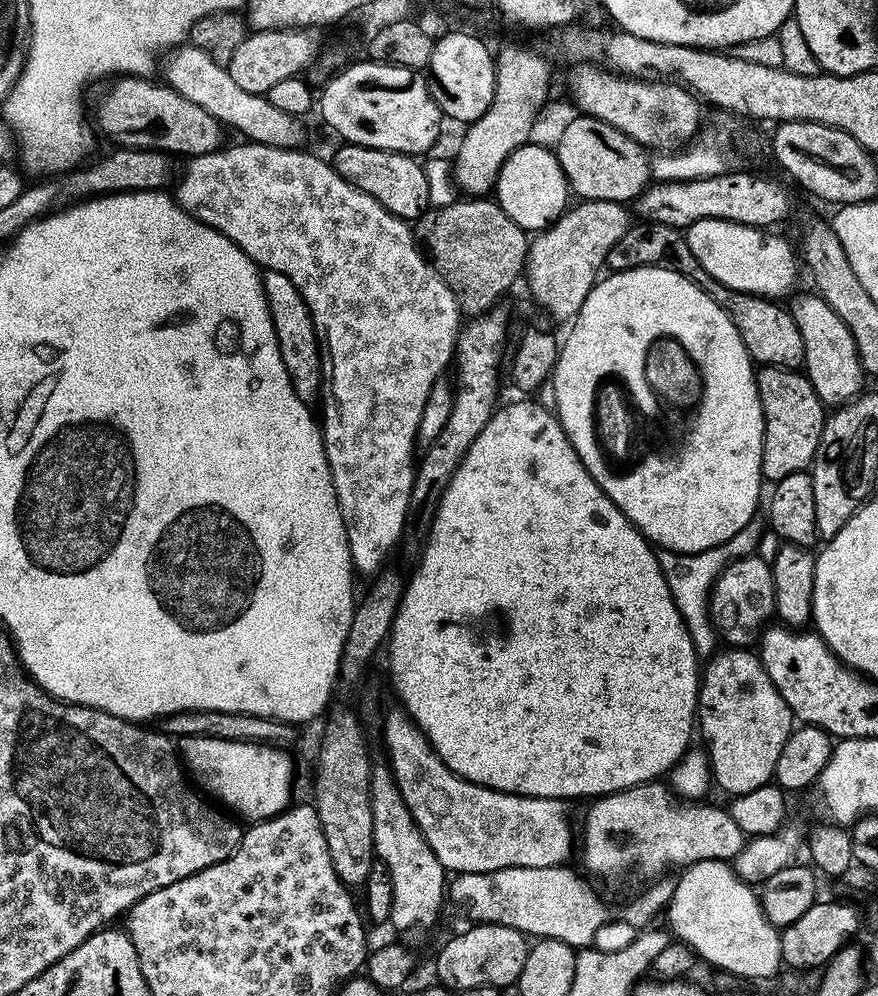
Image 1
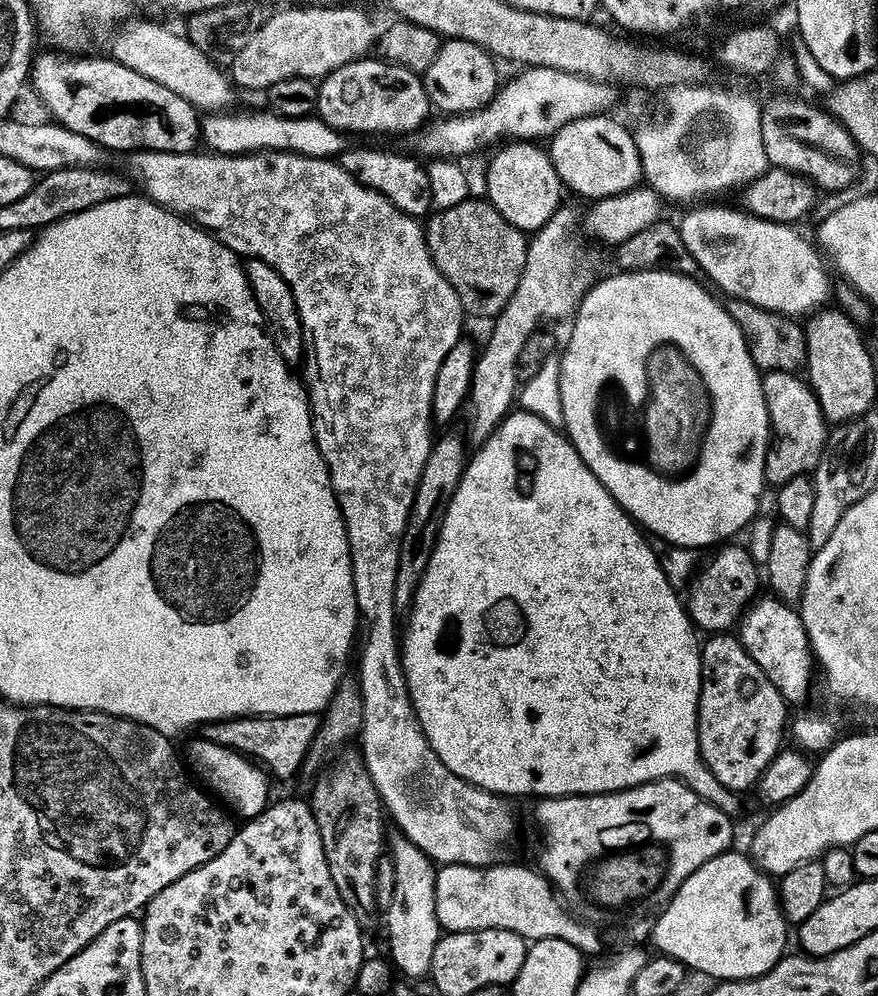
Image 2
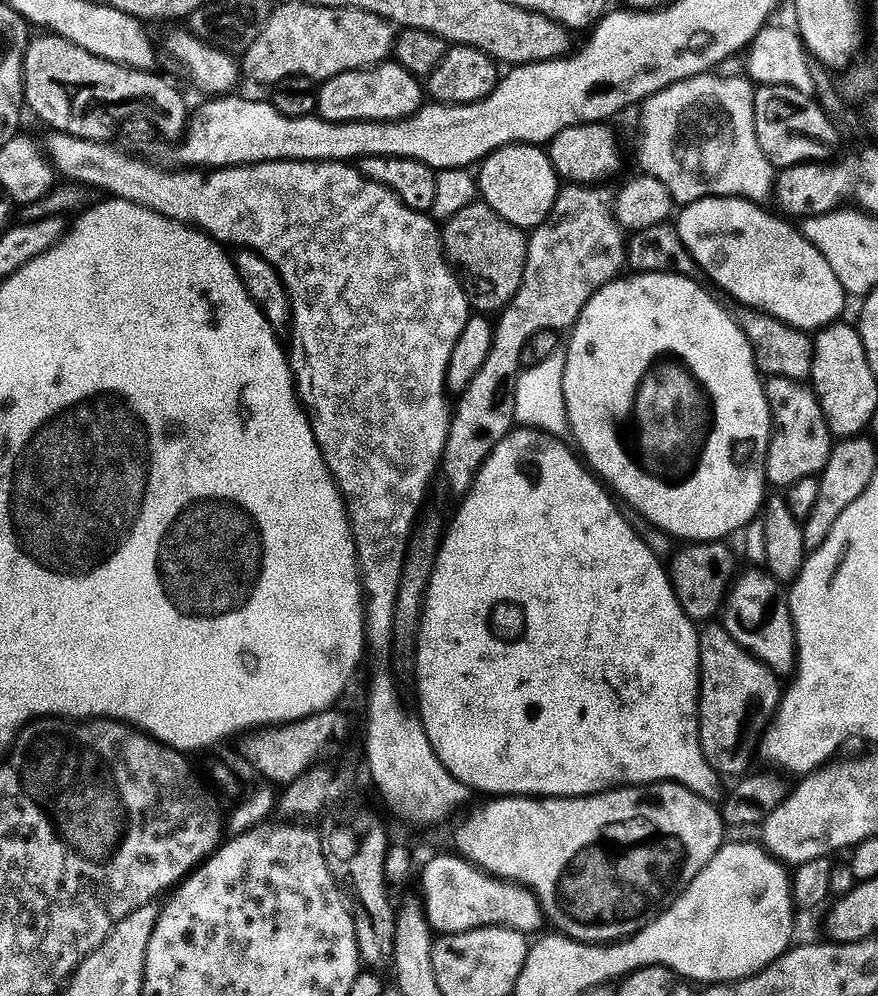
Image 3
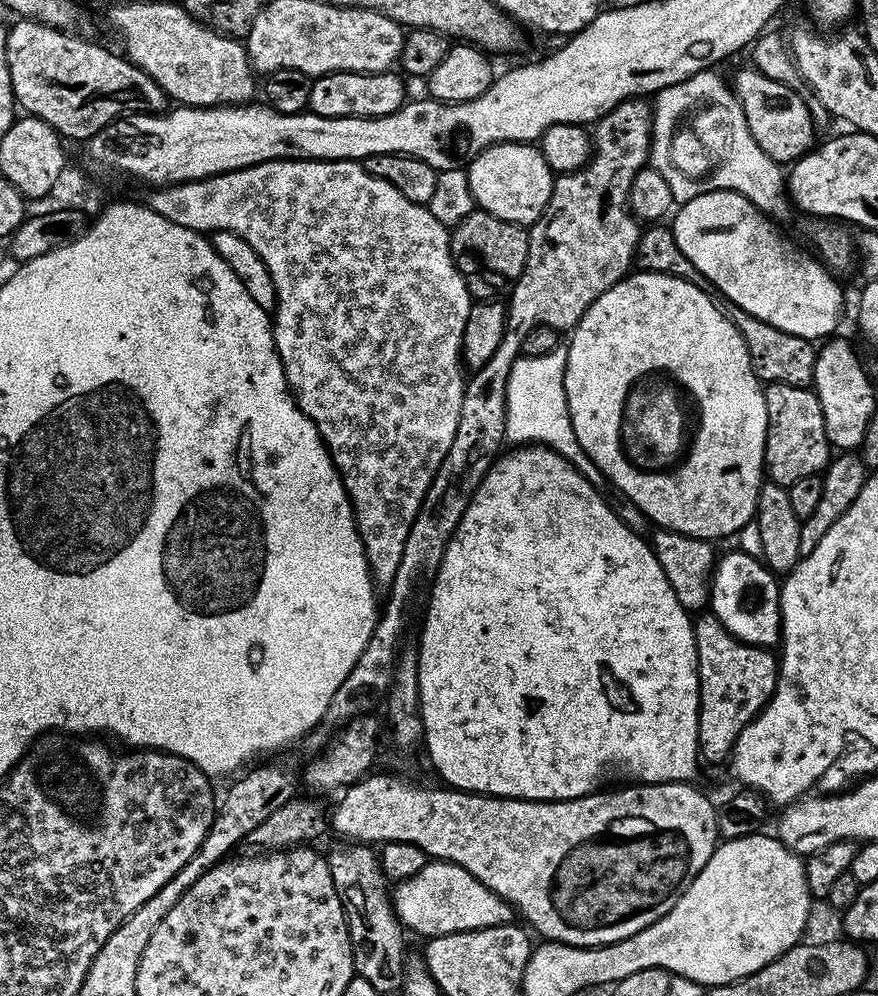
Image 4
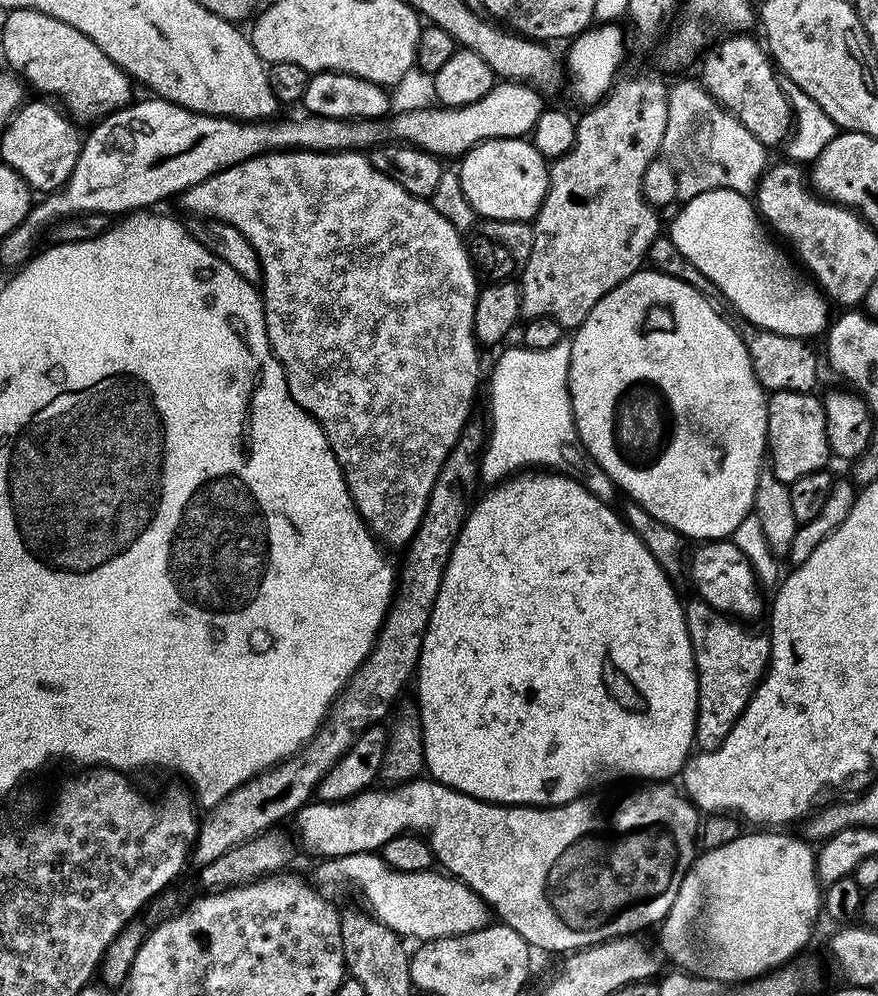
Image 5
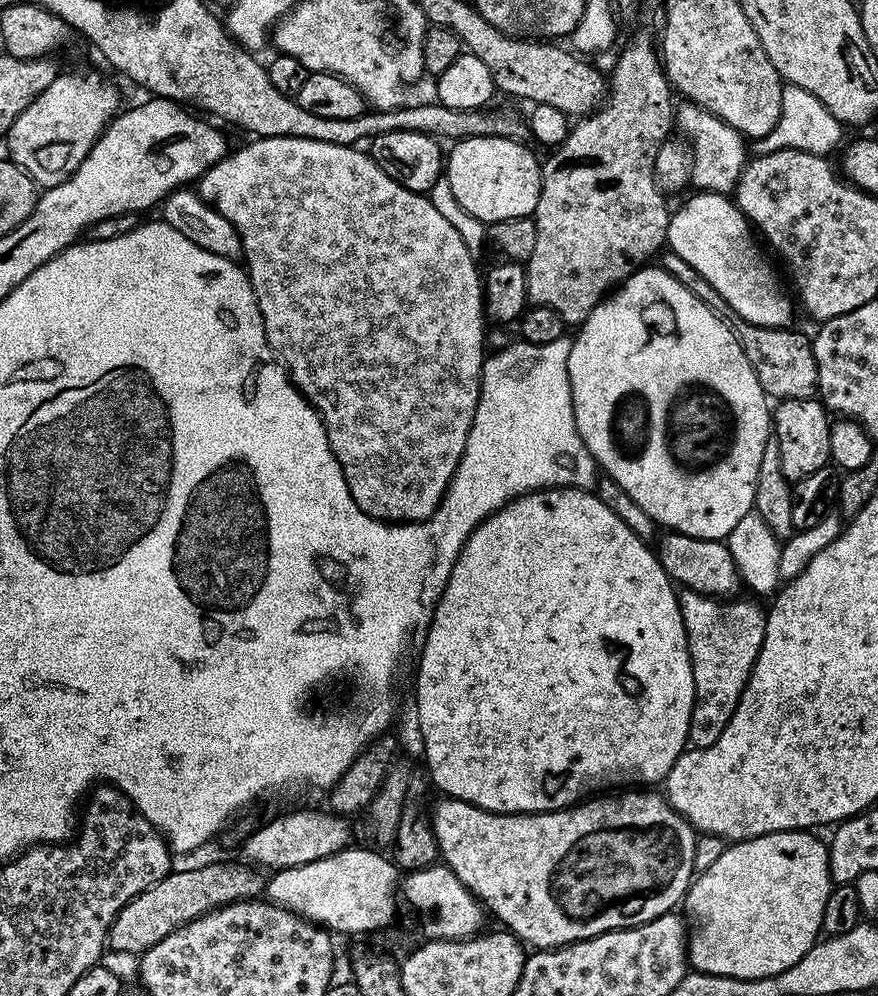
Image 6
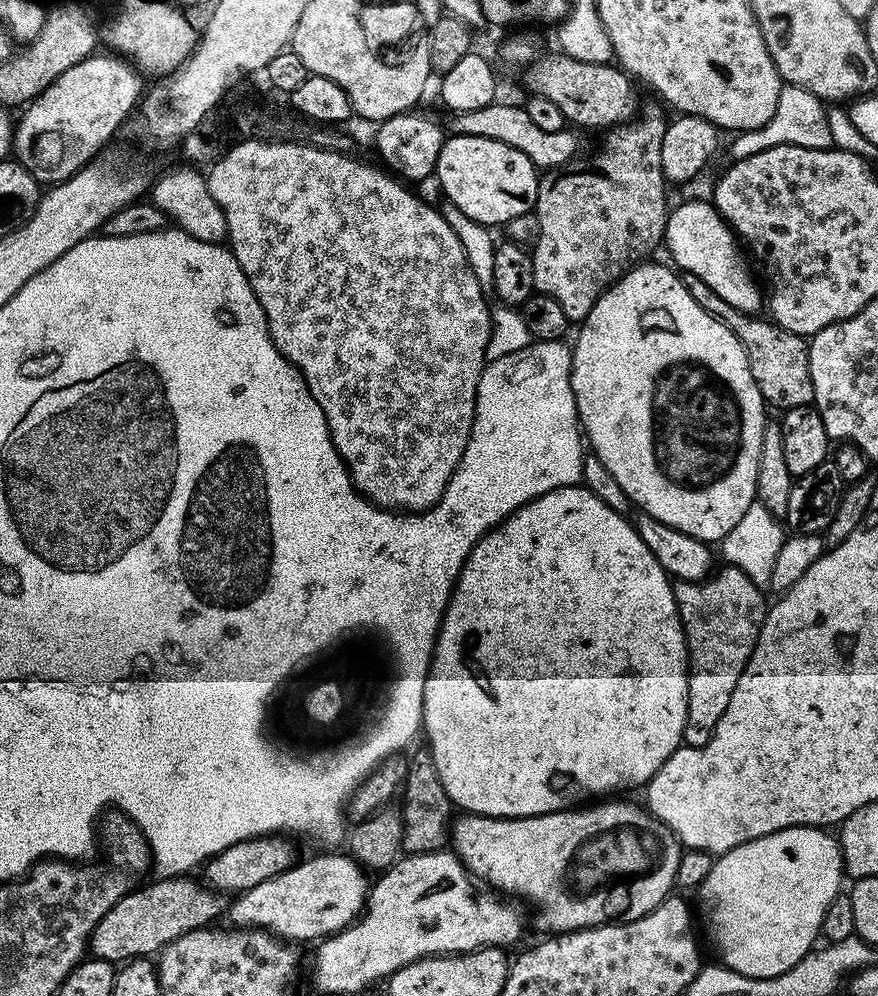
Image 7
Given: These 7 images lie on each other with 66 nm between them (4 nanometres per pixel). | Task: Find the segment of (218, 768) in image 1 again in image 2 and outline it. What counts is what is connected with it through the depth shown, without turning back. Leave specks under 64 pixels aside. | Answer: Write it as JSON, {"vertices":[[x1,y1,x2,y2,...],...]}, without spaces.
{"vertices":[[193,738,188,744,186,764,194,773,195,779,201,785,211,789,237,817,240,815,244,816,240,818,255,818,270,803,270,797,268,797,269,773,265,772,255,760,247,760,245,756,238,754,234,750,230,750,226,746,218,746,209,740]]}

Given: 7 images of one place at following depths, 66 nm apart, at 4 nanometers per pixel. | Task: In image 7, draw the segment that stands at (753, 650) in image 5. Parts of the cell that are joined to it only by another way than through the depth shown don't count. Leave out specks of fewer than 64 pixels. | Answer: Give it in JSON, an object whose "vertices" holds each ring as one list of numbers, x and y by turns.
{"vertices":[[724,566,705,580,676,580,672,585,674,602,684,626,688,644,688,709,684,744,690,748,706,746,730,706,730,694,738,686,746,662,760,636,760,625,769,605,764,604,761,585,750,582,742,570]]}

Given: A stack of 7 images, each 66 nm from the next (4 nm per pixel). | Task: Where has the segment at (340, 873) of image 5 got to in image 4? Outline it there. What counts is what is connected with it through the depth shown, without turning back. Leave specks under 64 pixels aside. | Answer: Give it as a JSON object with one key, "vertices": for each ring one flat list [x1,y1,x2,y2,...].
{"vertices":[[432,860,409,880,399,881,391,889,390,903,400,924,423,938,493,928,514,920,513,905,462,870,462,866,445,860]]}

